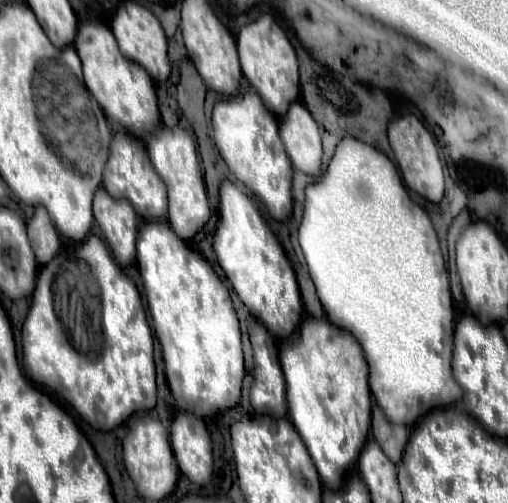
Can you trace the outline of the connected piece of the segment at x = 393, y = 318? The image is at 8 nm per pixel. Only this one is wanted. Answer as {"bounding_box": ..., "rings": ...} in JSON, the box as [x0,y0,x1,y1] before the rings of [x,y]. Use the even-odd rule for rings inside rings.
{"bounding_box":[298,137,462,425],"rings":[[[354,137],[336,145],[324,177],[306,187],[298,241],[328,319],[356,335],[364,347],[372,395],[392,423],[412,425],[430,409],[462,397],[462,387],[452,375],[454,311],[438,235],[428,213],[410,201],[396,167],[380,149]]]}

